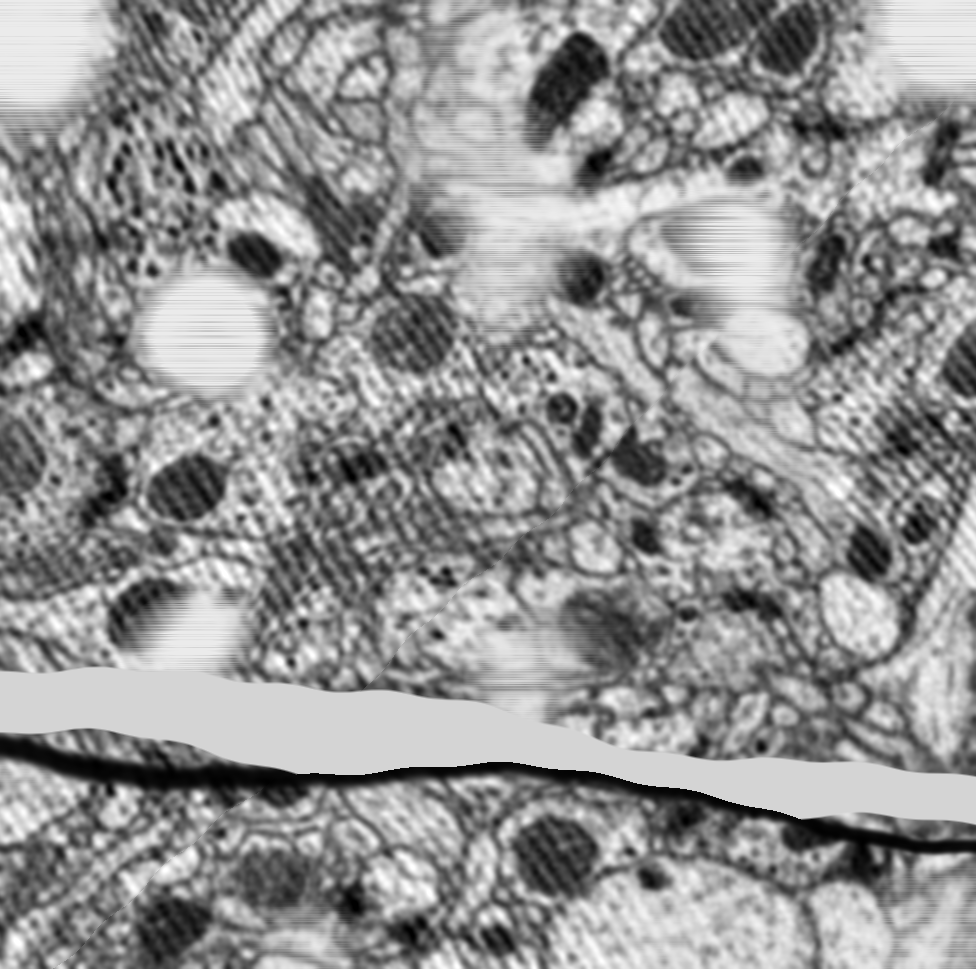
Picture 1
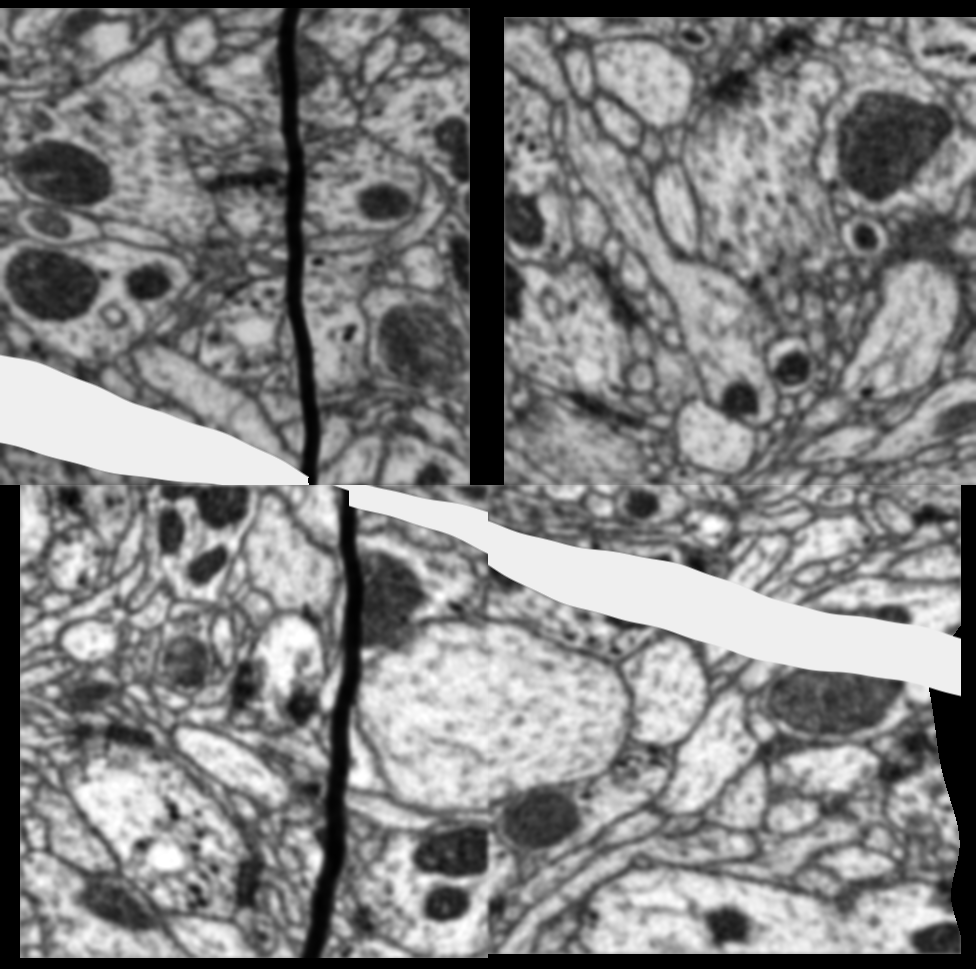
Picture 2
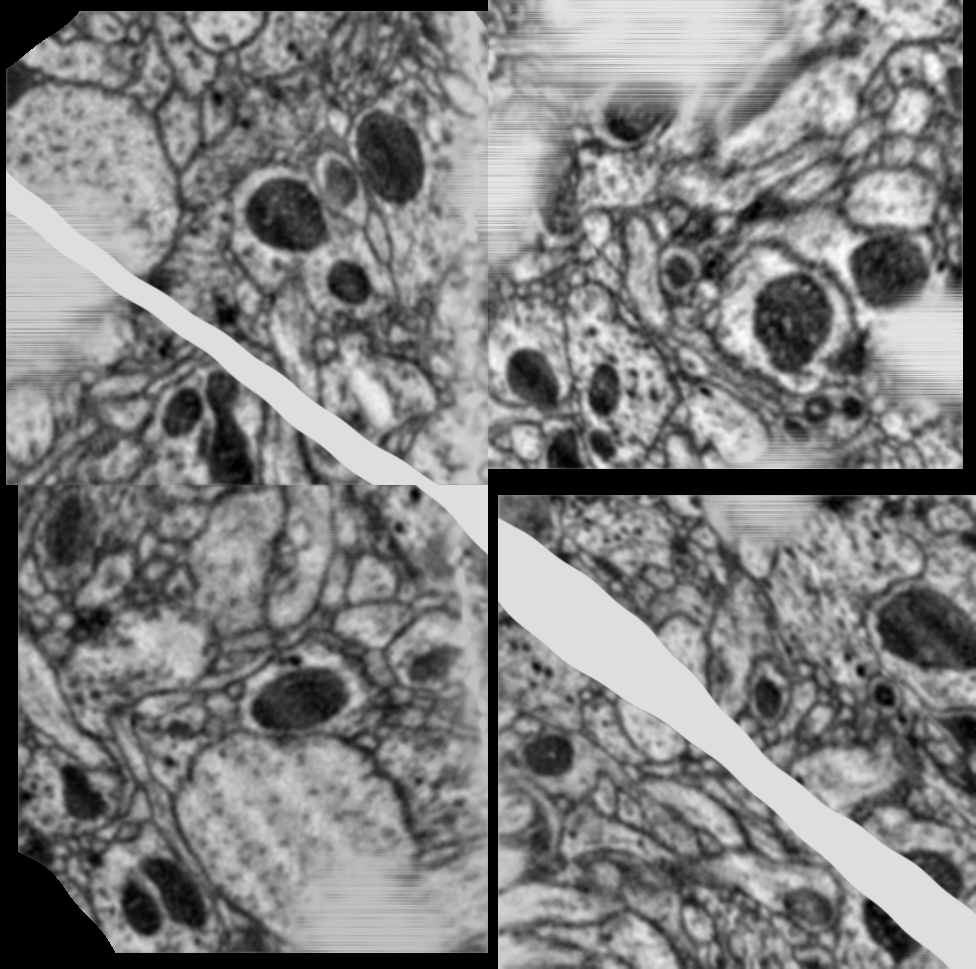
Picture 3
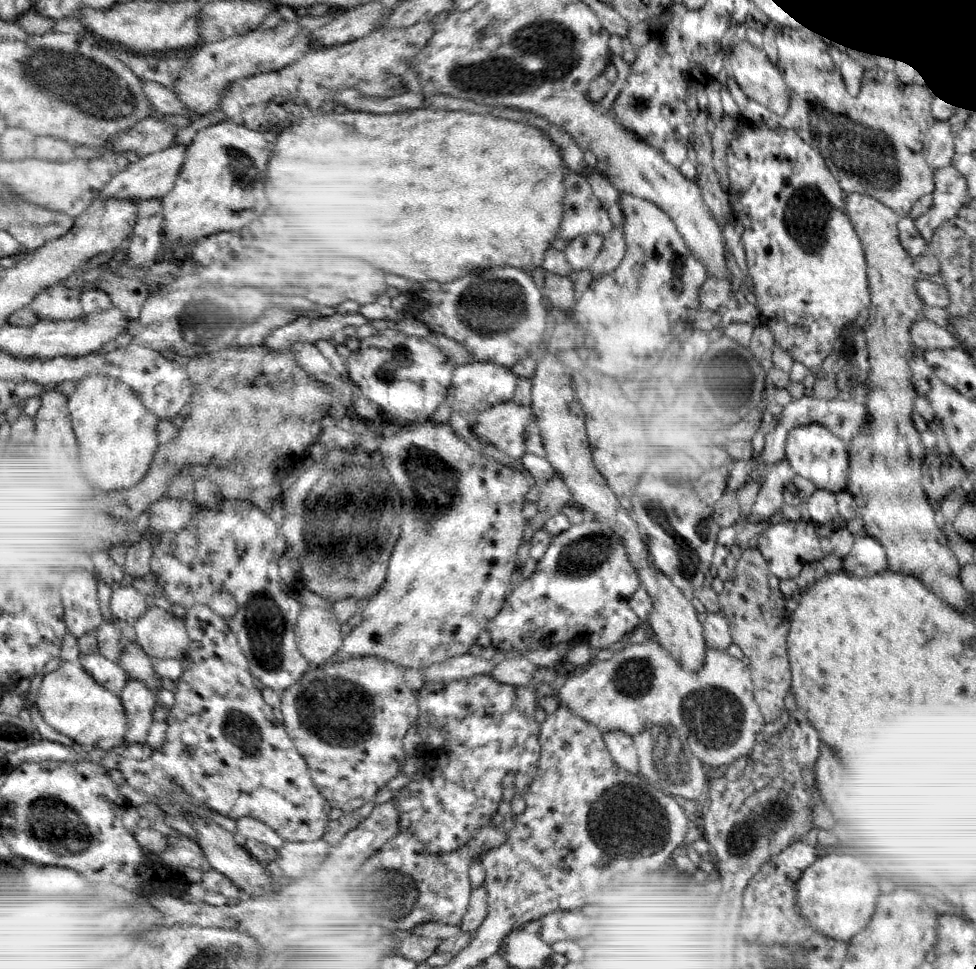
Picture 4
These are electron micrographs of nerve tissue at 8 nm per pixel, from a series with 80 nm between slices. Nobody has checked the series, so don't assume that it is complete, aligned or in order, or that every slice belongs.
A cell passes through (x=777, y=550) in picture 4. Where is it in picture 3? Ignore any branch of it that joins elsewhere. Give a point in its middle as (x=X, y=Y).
(x=103, y=340)

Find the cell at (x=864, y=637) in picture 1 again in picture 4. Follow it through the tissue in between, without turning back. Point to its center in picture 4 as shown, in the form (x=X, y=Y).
(x=115, y=438)

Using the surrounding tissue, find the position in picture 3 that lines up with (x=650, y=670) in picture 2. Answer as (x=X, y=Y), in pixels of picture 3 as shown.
(x=460, y=871)

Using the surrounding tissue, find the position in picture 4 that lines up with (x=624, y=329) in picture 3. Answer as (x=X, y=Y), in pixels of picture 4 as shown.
(x=252, y=810)

